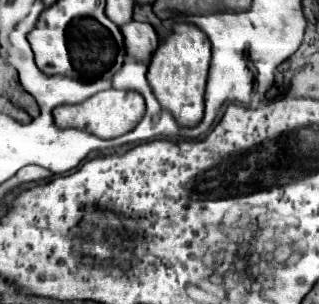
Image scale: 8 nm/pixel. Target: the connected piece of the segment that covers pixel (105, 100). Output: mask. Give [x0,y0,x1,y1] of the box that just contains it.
[53,88,145,138]

